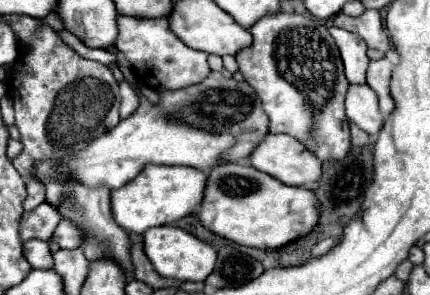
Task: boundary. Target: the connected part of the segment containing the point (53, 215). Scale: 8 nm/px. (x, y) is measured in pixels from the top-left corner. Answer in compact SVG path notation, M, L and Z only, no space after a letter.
M40 204L40 208L34 208L32 212L24 212L22 224L20 224L20 234L22 240L30 238L40 238L40 240L50 240L54 228L62 220L60 212L52 204Z

